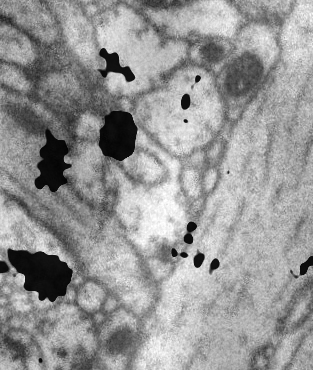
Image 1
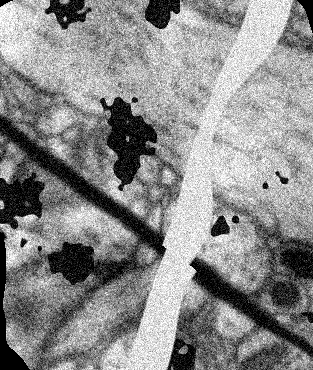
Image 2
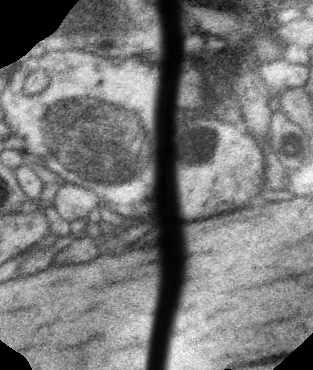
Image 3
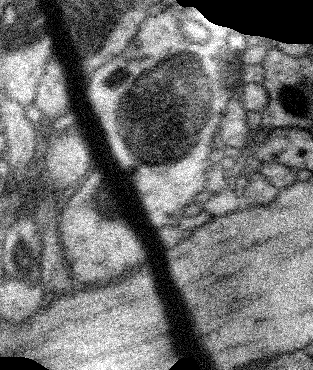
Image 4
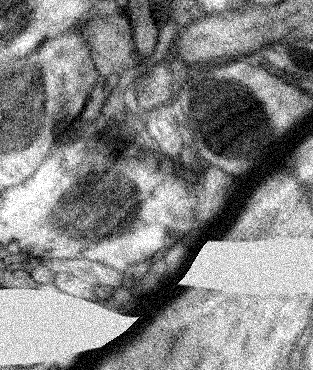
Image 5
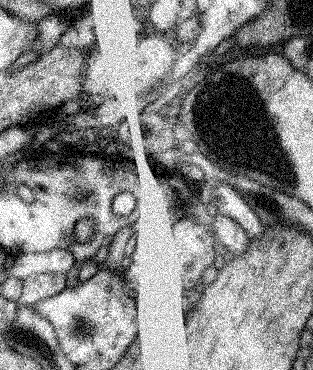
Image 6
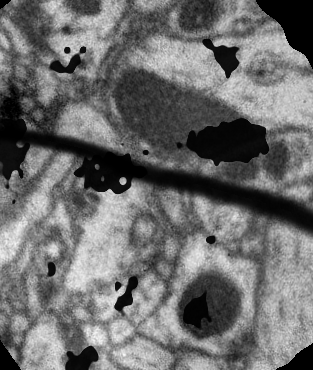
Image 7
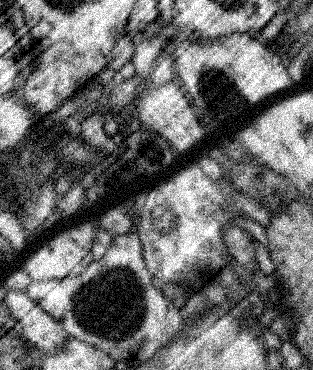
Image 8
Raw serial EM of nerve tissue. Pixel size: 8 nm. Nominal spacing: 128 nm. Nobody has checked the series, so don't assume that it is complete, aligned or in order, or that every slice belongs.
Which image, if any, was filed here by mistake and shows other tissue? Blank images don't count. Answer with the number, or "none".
none

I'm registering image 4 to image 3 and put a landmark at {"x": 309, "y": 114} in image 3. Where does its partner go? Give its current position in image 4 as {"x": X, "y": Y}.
{"x": 0, "y": 221}

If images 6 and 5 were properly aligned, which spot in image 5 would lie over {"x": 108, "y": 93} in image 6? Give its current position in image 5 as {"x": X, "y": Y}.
{"x": 129, "y": 77}

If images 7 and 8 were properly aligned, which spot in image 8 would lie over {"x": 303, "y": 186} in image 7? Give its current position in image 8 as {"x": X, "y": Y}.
{"x": 286, "y": 243}

